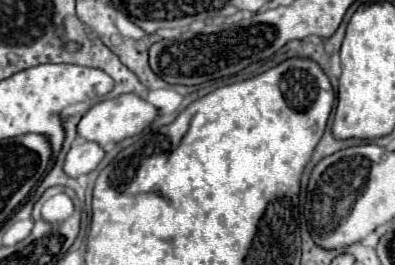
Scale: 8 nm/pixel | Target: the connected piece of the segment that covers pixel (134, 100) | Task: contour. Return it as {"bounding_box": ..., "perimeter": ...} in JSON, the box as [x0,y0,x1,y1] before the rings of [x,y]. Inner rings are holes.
{"bounding_box":[76,95,158,145],"perimeter":[[[120,95],[116,99],[108,99],[108,101],[100,101],[100,103],[92,105],[88,109],[88,113],[80,119],[76,131],[78,131],[78,137],[82,137],[86,141],[106,145],[106,143],[122,141],[126,137],[142,133],[142,129],[148,127],[156,119],[156,115],[158,115],[156,107],[152,107],[148,101],[140,99],[138,95]]]}

